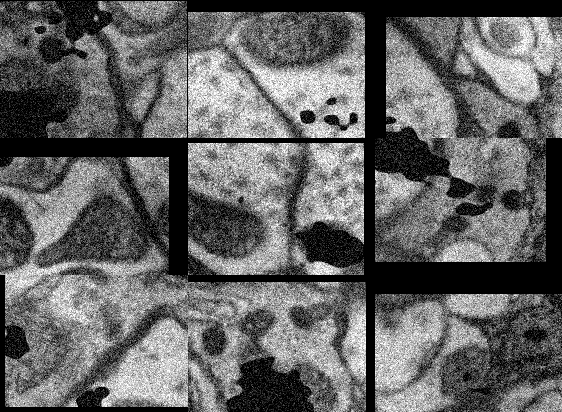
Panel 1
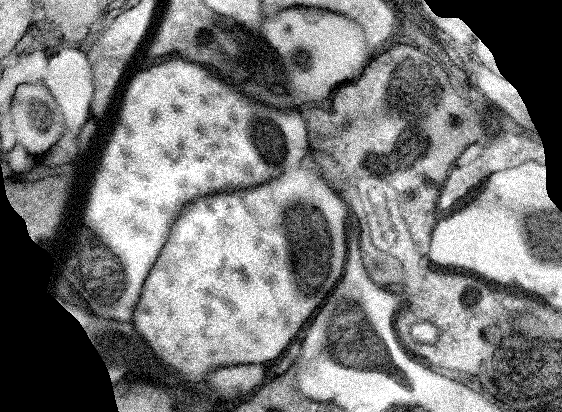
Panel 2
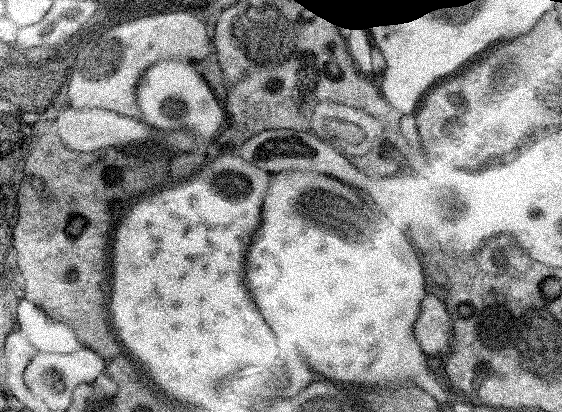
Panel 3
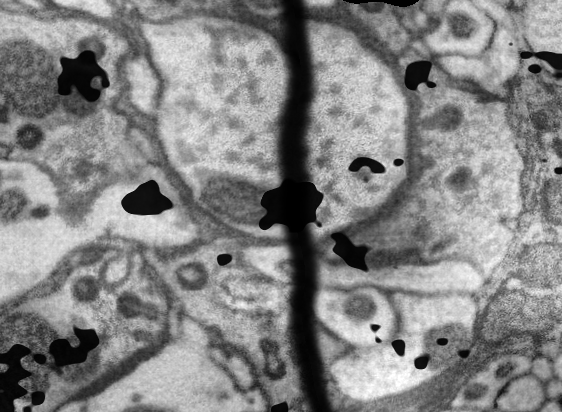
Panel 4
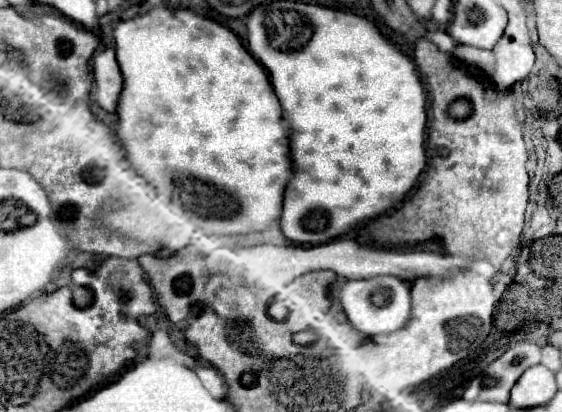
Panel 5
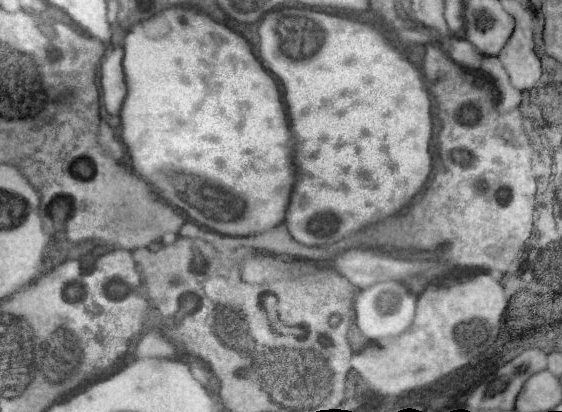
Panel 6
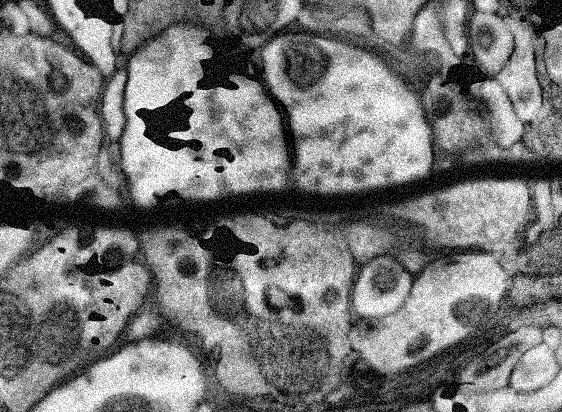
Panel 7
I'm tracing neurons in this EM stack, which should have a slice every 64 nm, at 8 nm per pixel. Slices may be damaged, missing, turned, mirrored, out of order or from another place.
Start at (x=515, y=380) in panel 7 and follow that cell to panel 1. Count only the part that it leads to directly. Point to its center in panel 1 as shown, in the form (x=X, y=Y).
(x=553, y=411)

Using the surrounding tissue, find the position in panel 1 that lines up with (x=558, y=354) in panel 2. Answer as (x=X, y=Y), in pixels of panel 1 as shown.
(x=23, y=380)

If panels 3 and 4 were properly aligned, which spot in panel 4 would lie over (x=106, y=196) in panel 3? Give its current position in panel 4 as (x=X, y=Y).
(x=425, y=213)

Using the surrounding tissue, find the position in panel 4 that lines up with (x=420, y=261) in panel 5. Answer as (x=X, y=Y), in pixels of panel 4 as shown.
(x=398, y=272)

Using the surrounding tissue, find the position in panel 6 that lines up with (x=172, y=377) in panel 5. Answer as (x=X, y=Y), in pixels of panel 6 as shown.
(x=164, y=371)

